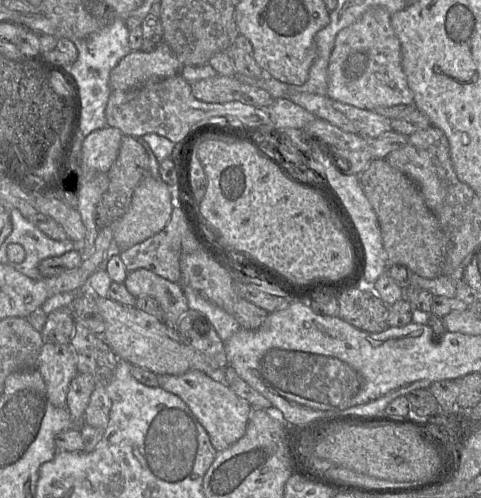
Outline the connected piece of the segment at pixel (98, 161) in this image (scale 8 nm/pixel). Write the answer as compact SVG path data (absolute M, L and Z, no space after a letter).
M106 126L95 130L83 138L81 148L81 168L108 172L115 162L123 133L114 127Z

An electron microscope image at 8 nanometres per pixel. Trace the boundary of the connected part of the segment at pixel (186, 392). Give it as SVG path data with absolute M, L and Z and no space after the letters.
M198 370L182 375L158 375L158 381L161 388L177 395L187 404L208 433L217 452L228 449L245 435L252 407L238 397L226 383L215 381Z

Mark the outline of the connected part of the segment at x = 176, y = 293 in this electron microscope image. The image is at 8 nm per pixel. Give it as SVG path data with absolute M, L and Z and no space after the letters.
M148 269L128 272L124 281L127 290L135 297L155 298L163 311L163 321L169 327L176 327L189 310L187 298L180 283L171 282Z

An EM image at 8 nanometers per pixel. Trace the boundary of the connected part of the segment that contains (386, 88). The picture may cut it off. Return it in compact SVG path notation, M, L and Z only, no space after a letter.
M373 7L338 33L328 64L326 96L365 110L414 105L414 96L402 67L401 44L386 9Z

